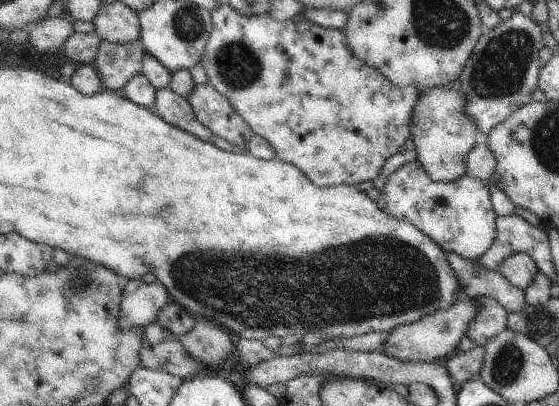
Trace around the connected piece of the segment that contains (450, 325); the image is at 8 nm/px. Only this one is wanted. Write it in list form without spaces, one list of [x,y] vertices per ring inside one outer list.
[[[459,299],[450,309],[437,311],[411,324],[394,328],[377,351],[401,362],[422,363],[446,360],[458,350],[460,339],[466,335],[468,324],[474,319],[477,309],[475,299]]]

